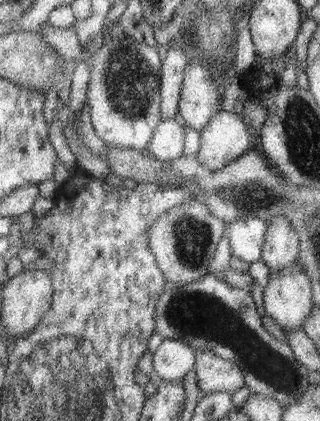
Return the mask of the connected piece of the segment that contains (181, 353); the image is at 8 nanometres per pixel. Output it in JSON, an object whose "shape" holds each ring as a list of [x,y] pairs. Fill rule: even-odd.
{"shape":[[[164,338],[154,353],[156,373],[163,381],[182,382],[191,369],[196,369],[196,350],[186,342]]]}

